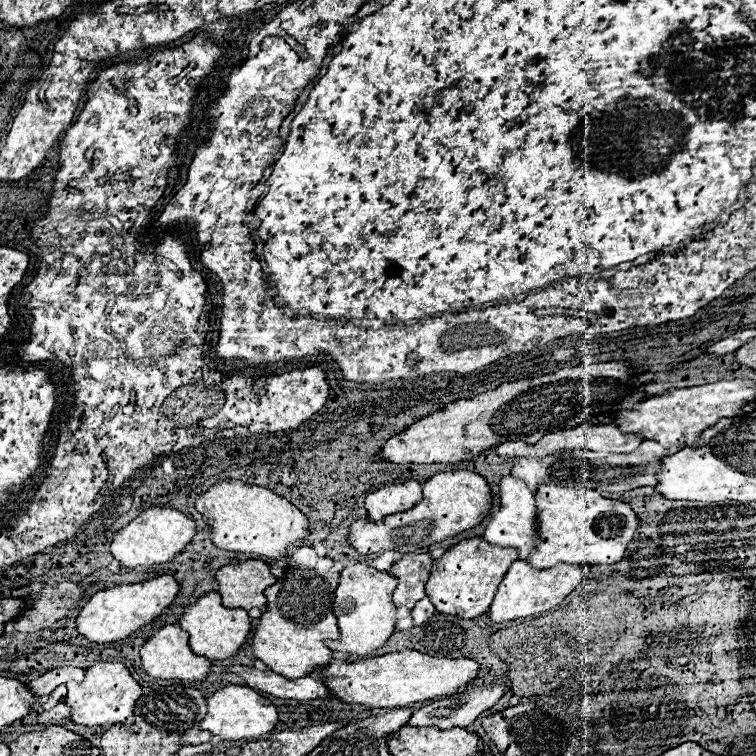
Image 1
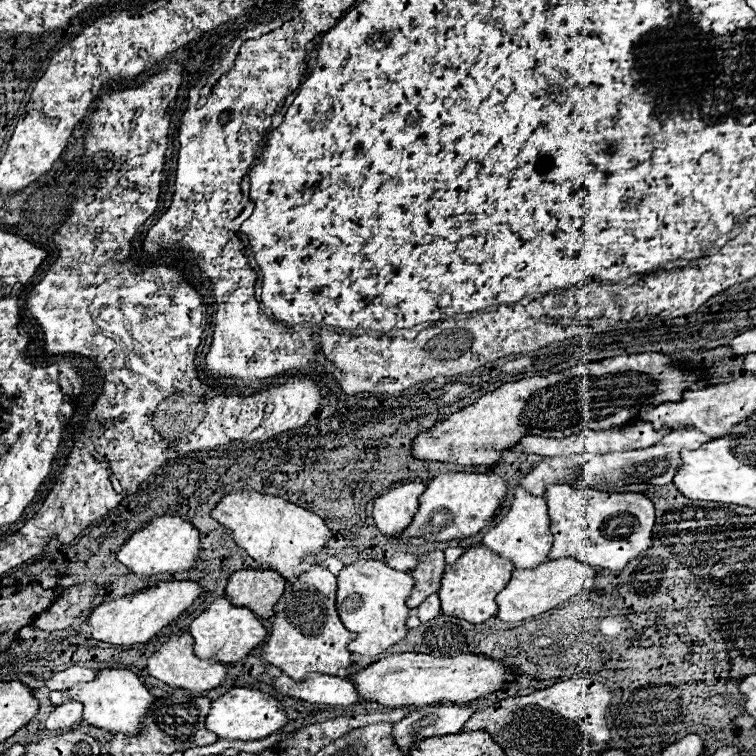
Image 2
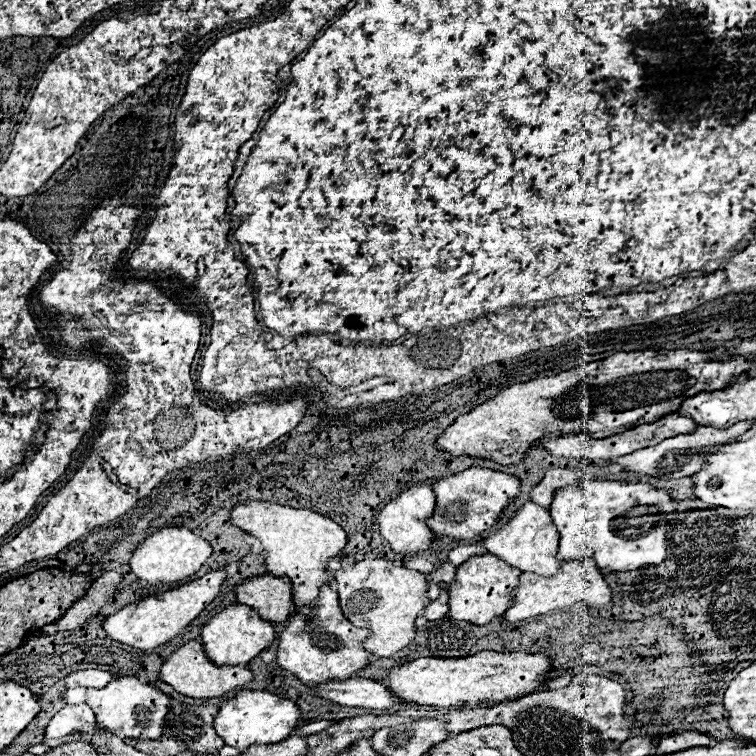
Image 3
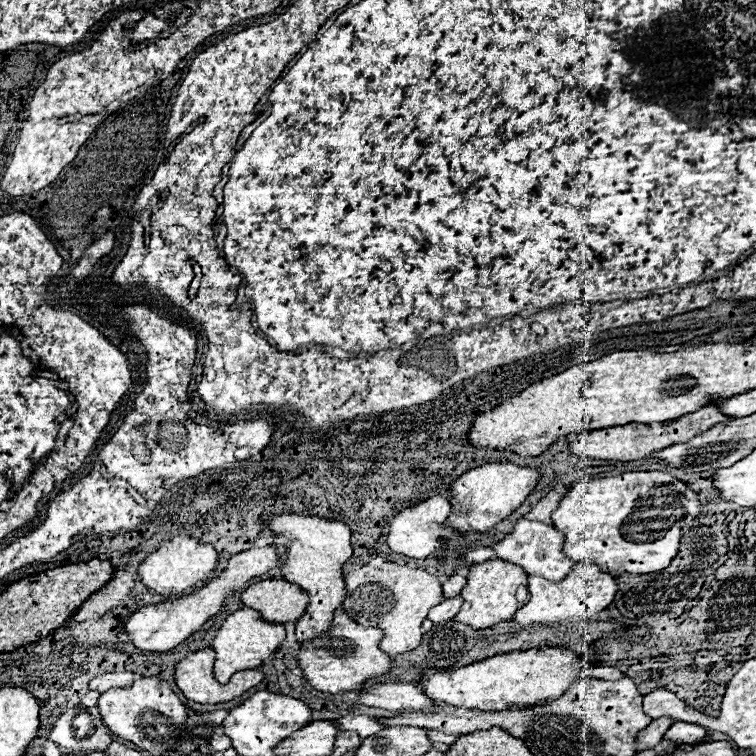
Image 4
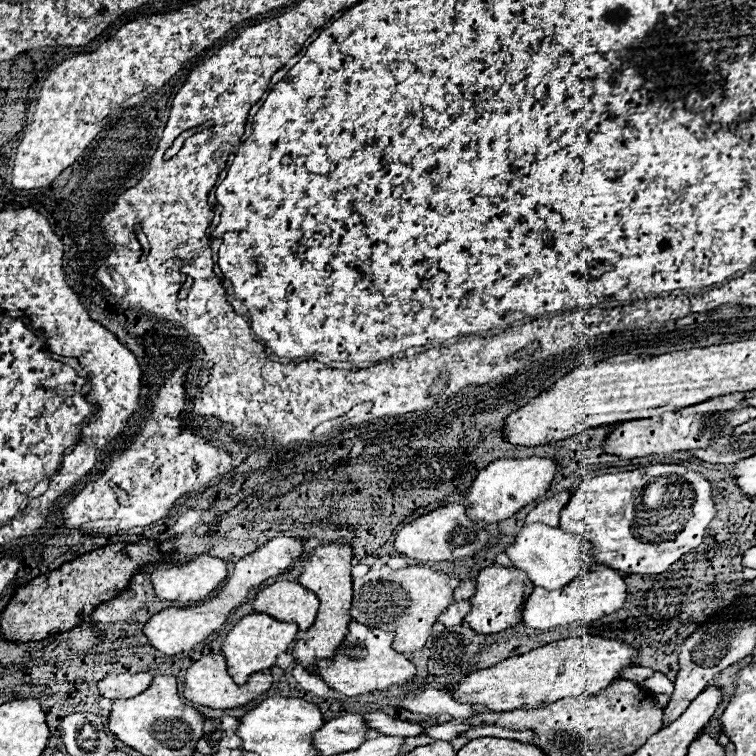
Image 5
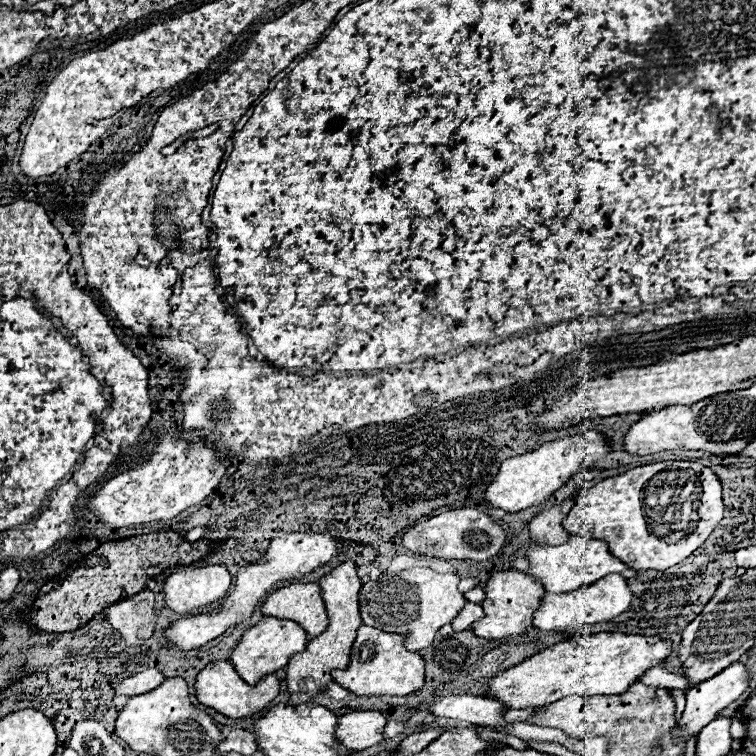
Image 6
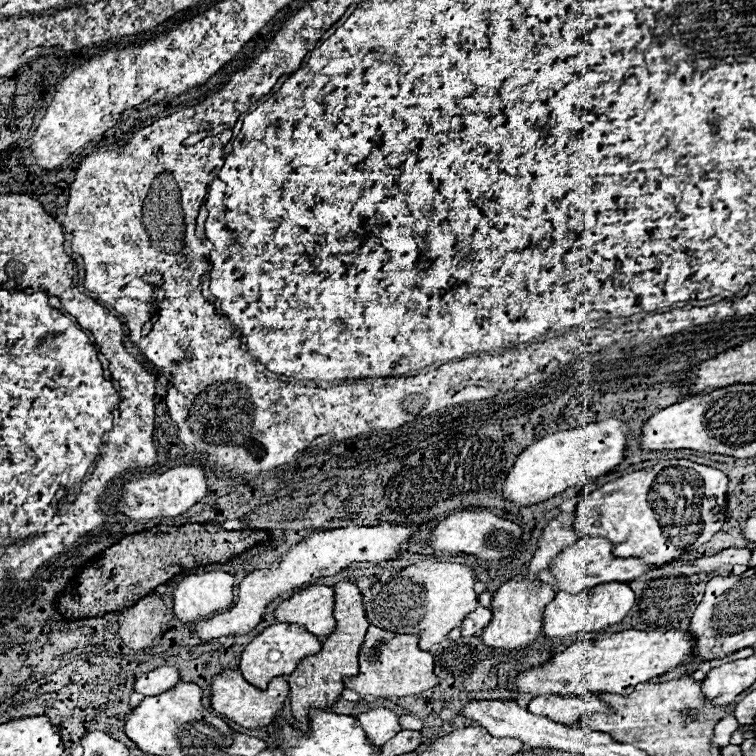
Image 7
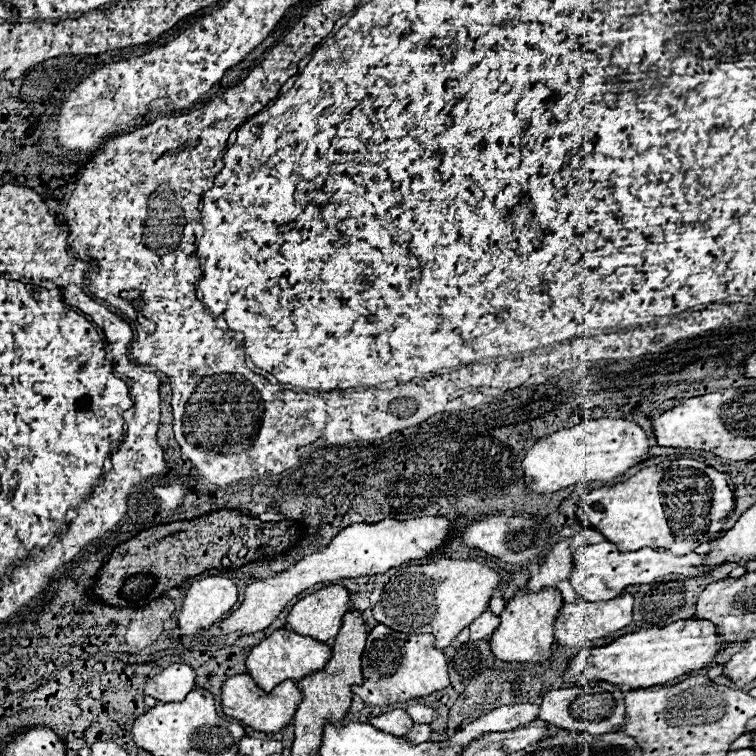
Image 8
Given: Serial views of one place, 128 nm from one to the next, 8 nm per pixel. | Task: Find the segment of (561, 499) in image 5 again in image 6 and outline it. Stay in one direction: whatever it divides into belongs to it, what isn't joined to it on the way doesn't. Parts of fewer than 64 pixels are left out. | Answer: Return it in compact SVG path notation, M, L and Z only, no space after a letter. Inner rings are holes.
M566 498L560 504L536 514L528 524L530 536L538 542L548 542L548 544L564 542L564 538L568 538L570 534L562 528L562 520L566 518L572 506L574 506L574 500Z

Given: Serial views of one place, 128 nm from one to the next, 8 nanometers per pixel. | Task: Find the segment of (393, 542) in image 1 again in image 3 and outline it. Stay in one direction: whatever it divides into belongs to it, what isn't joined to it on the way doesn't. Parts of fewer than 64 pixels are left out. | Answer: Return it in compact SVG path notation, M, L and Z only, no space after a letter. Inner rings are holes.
M468 468L448 478L440 478L434 484L436 510L426 520L426 526L438 536L446 536L452 540L470 540L488 530L490 526L494 526L500 512L516 498L518 492L520 492L518 478L488 468Z

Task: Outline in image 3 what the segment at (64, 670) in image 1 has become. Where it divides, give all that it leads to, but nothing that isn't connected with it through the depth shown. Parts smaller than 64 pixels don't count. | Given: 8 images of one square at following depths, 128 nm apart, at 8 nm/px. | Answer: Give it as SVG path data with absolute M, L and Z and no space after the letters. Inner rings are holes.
M78 670L64 678L64 686L66 688L72 688L72 686L100 688L100 686L106 686L112 678L114 678L114 674L104 672L104 670Z

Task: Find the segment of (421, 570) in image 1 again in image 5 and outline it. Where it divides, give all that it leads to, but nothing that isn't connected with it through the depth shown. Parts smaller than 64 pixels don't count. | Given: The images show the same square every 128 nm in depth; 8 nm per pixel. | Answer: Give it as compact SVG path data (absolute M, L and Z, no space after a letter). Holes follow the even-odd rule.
M462 580L458 588L454 588L454 600L468 600L474 594L472 580Z

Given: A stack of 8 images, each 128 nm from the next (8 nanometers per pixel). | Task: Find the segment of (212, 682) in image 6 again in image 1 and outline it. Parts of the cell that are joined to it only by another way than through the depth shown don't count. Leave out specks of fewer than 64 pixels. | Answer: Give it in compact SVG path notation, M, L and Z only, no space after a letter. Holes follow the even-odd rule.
M166 624L164 628L152 632L140 648L142 668L154 678L180 678L180 680L204 680L210 674L210 660L198 656L188 646L188 634L178 624Z

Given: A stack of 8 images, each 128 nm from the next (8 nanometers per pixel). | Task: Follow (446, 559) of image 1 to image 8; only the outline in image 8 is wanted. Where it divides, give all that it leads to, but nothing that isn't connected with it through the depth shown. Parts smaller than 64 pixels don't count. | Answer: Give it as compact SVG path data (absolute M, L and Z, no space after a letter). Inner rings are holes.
M528 588L518 590L500 614L500 626L490 638L492 652L504 662L542 662L550 656L554 642L554 620L562 604L562 594L556 588L544 588L532 592Z

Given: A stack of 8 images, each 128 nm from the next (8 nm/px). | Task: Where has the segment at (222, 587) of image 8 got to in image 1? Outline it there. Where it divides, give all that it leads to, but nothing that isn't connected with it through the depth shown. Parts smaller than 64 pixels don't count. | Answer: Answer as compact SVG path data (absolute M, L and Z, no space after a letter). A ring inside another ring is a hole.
M148 508L140 512L130 524L126 524L114 536L110 544L110 552L126 568L138 568L138 566L150 568L174 560L174 556L180 554L186 544L190 544L194 534L196 534L194 520L184 516L182 512L174 508Z

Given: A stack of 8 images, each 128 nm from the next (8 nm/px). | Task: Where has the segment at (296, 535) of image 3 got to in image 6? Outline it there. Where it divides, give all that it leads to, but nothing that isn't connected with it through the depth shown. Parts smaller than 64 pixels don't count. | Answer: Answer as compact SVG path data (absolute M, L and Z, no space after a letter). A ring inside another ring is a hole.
M344 560L334 570L330 570L326 576L322 576L318 580L318 586L320 586L322 600L324 600L330 622L320 636L308 636L306 650L294 654L288 662L288 690L292 696L292 704L312 702L316 694L320 694L320 690L332 682L330 670L334 668L342 670L344 666L348 666L350 646L356 638L358 626L362 624L362 618L358 612L360 578L356 574L356 564L352 560Z

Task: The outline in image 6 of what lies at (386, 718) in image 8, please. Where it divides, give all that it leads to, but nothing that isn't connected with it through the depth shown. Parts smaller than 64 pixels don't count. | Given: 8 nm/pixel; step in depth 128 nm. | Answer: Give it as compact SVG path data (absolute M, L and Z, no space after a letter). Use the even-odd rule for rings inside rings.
M354 710L350 714L340 716L334 738L350 752L366 750L378 742L382 742L382 730L386 726L386 718L378 710Z

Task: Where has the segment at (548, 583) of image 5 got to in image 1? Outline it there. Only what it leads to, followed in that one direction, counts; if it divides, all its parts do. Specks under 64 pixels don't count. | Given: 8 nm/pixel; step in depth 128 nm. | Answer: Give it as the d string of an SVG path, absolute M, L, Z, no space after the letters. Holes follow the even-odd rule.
M504 476L500 480L500 506L492 514L486 530L484 530L484 540L496 546L506 546L506 548L518 548L520 558L526 560L528 554L538 546L538 534L536 534L536 502L534 502L534 492L528 490L528 486L512 476Z

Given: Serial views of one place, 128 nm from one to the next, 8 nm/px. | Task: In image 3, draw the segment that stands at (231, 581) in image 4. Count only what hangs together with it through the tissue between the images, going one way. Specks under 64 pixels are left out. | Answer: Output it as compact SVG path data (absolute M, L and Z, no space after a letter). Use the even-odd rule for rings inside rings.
M226 568L216 570L216 572L208 572L206 576L192 580L184 586L166 590L162 594L156 596L148 596L144 600L140 600L138 604L128 604L124 608L120 608L118 612L106 616L102 620L102 630L106 632L108 638L132 646L132 648L140 648L140 650L152 650L156 646L166 644L168 640L176 638L184 626L188 626L220 592L220 584L226 578Z

